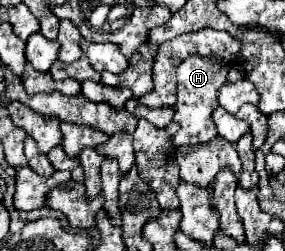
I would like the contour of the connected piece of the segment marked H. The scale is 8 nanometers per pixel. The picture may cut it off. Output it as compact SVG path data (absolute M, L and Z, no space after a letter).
M192 56L178 66L178 102L174 106L176 110L174 120L180 124L180 130L172 138L174 148L196 146L216 136L216 126L212 126L212 112L218 106L216 98L220 86L226 82L226 72L228 72L228 64L218 58Z

